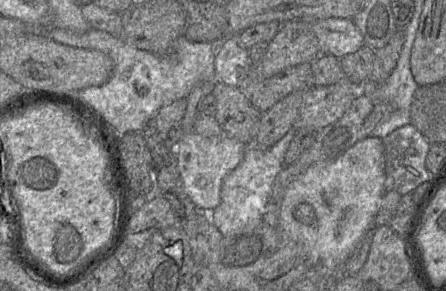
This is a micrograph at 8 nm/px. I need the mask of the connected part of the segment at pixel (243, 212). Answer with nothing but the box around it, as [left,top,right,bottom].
[209,129,296,237]

